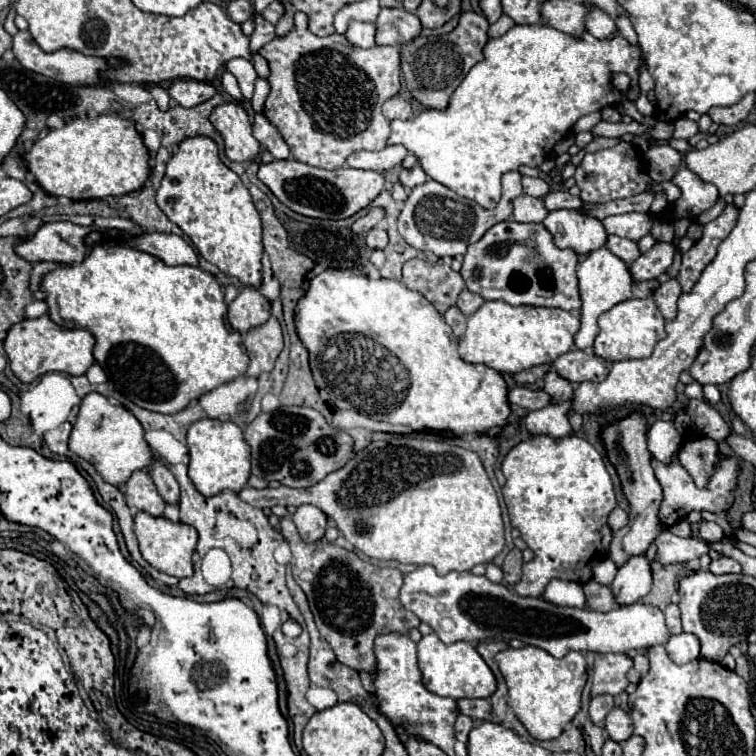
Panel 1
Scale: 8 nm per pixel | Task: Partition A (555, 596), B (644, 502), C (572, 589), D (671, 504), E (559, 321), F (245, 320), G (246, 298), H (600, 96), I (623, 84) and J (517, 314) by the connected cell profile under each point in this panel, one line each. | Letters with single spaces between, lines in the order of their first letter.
A C
B
D
E J
F G
H
I

